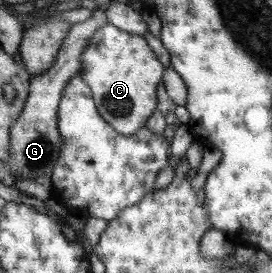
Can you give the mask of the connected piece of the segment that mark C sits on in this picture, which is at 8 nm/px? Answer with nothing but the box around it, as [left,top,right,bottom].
[80,24,163,136]

